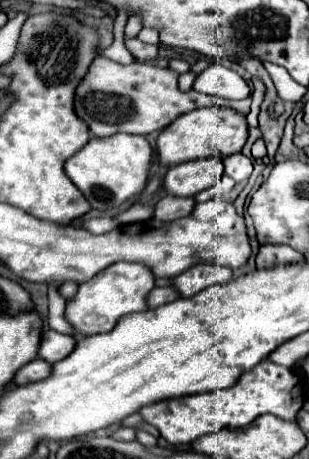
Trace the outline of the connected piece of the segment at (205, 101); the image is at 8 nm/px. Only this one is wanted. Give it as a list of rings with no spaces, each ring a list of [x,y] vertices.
[[[97,55],[91,63],[85,79],[75,91],[75,113],[89,125],[89,131],[95,137],[107,137],[115,133],[135,133],[149,135],[161,131],[173,123],[179,115],[189,113],[199,107],[221,105],[239,111],[241,115],[249,113],[251,97],[241,101],[217,99],[213,95],[203,95],[197,91],[181,91],[177,85],[179,73],[169,67],[159,67],[155,63],[133,61],[131,65],[121,65],[107,57]]]

